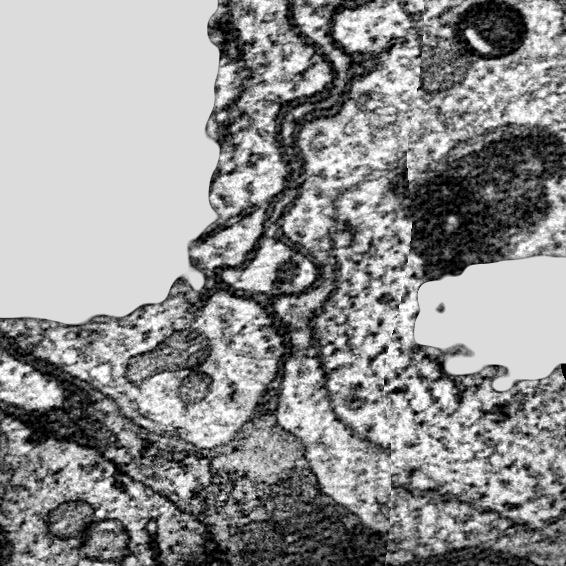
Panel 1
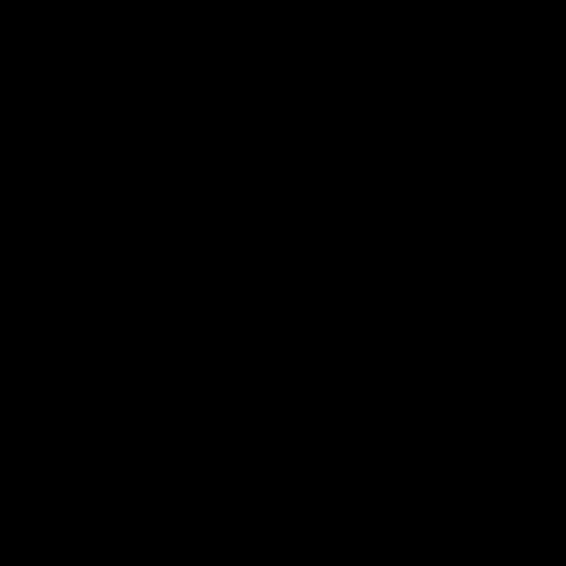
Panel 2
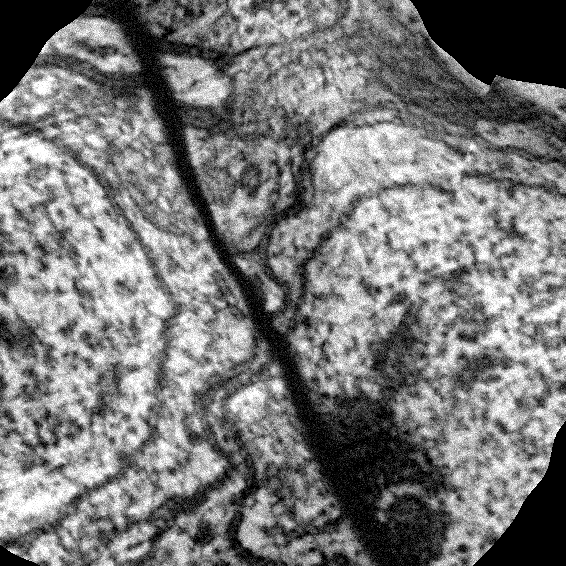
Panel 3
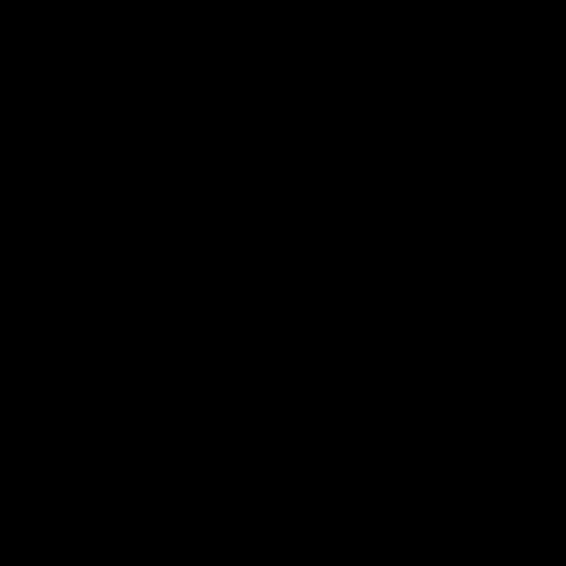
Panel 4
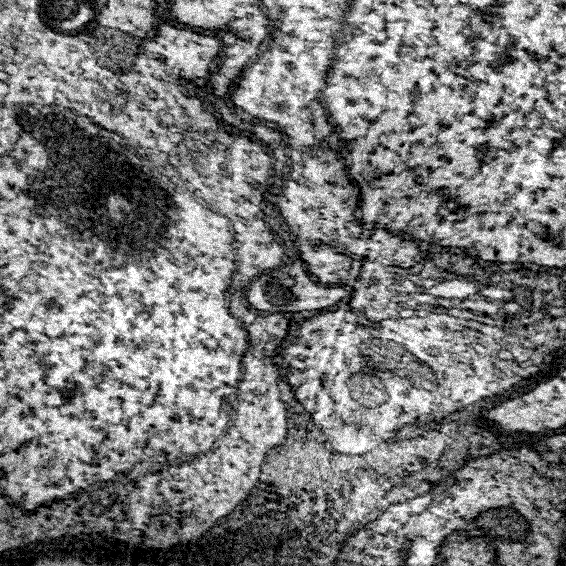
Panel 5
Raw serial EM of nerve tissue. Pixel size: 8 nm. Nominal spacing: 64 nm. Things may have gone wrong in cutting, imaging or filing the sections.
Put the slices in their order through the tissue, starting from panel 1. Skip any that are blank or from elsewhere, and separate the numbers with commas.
1, 5, 3

